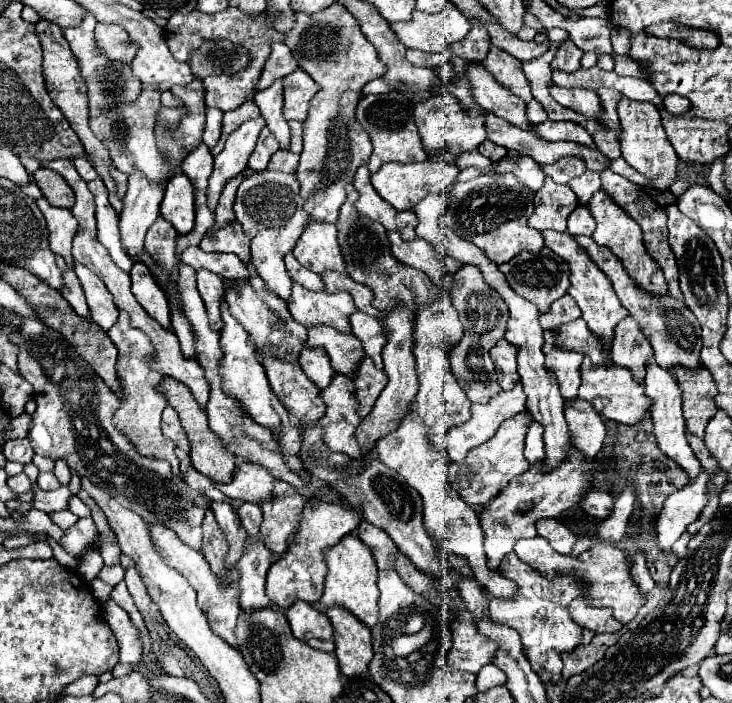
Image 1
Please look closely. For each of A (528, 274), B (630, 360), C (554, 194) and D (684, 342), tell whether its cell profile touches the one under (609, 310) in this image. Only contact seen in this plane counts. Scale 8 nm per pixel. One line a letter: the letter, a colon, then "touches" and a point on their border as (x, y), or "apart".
A: touches (562, 259)
B: touches (614, 333)
C: touches (554, 230)
D: touches (604, 274)

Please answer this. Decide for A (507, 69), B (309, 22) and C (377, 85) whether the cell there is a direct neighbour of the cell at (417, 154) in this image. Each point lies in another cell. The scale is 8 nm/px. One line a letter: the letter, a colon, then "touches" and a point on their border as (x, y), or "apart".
A: apart
B: touches (364, 130)
C: touches (375, 94)

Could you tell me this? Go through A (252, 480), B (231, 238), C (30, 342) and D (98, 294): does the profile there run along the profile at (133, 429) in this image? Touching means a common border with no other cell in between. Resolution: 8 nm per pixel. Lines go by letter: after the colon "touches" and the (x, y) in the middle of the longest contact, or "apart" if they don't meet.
A: apart
B: apart
C: touches (136, 448)
D: touches (116, 322)

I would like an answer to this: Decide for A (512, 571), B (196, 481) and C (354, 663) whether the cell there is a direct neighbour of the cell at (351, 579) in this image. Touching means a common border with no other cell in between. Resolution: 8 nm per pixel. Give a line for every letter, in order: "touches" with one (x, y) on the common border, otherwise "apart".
A: apart
B: apart
C: touches (351, 612)

